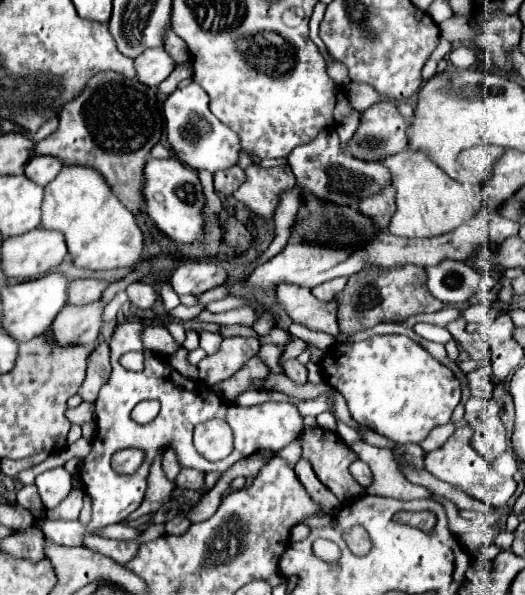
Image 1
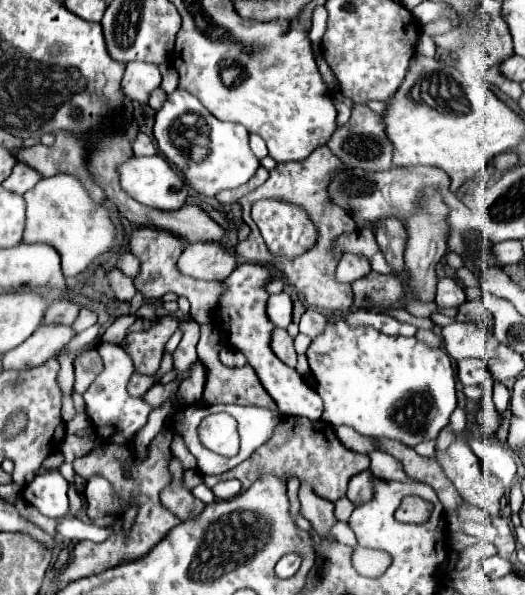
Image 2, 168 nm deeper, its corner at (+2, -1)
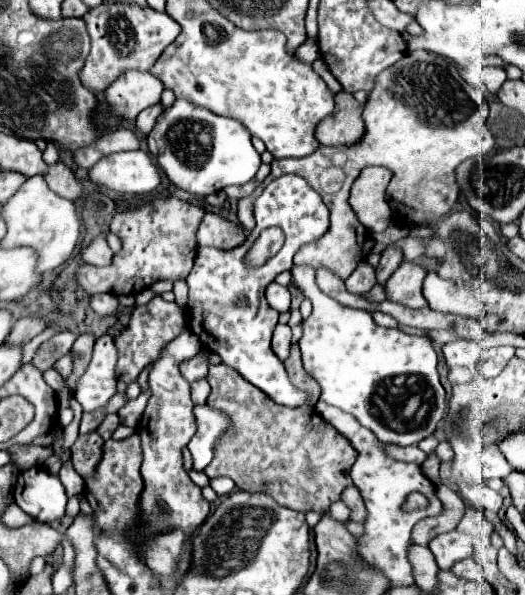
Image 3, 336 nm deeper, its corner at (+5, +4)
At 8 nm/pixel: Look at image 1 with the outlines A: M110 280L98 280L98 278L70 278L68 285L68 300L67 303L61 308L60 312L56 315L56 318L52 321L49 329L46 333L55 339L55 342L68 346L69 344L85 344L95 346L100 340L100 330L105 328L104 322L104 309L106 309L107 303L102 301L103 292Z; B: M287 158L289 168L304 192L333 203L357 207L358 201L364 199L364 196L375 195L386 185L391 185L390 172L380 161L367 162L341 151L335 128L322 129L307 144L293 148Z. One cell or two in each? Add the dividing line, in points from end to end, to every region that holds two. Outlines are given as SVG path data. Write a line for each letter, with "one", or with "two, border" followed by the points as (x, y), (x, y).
A: two, border (101, 299), (81, 305), (66, 303)
B: one

